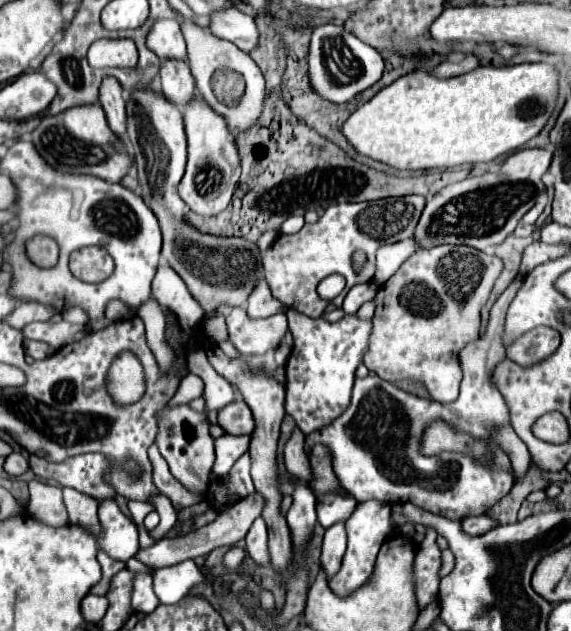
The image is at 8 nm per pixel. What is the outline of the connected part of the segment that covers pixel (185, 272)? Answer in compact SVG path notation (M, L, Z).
M145 88L145 90L131 90L127 100L127 136L131 140L133 152L135 152L135 166L137 166L137 180L139 180L139 194L145 200L145 204L153 210L153 214L159 220L161 232L163 232L163 250L161 256L169 262L169 266L183 278L193 298L201 304L205 312L245 306L249 294L255 290L257 280L263 278L263 264L261 264L261 250L255 242L249 242L245 238L237 236L215 236L215 234L203 234L195 230L185 220L185 202L177 194L177 184L183 178L185 162L187 162L187 140L183 130L183 116L177 106L167 102L161 90Z

